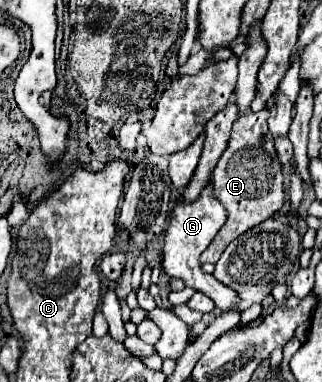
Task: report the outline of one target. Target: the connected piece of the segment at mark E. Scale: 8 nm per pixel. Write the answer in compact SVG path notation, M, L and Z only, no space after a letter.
M259 110L239 116L233 124L229 146L213 170L213 196L225 206L227 220L217 232L217 238L213 238L213 242L201 254L201 264L215 264L223 250L239 234L245 234L253 226L271 218L283 206L283 174L273 146L273 138L267 128L267 118L269 110Z

